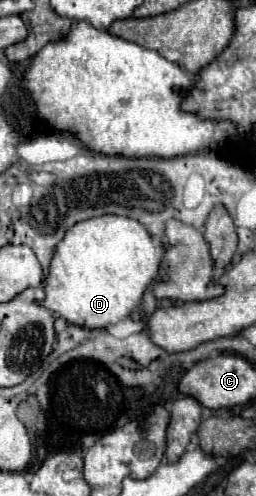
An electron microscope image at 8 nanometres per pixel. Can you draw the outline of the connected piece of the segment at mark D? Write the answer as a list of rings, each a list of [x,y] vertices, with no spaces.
[[[103,214],[95,218],[87,218],[71,226],[63,240],[55,246],[55,254],[49,266],[49,274],[45,278],[45,300],[41,302],[45,308],[53,310],[69,324],[83,326],[83,328],[107,328],[123,318],[127,318],[143,300],[143,294],[149,286],[161,280],[161,262],[165,256],[163,246],[153,244],[153,236],[147,228],[129,216],[117,214]]]

